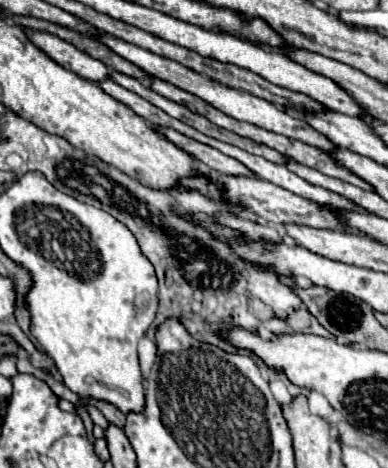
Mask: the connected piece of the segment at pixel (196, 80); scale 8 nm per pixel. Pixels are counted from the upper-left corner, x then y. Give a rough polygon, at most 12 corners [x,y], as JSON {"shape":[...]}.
{"shape":[[98,38],[236,120],[334,152],[338,148],[304,118],[254,94],[228,88],[170,58]]}

